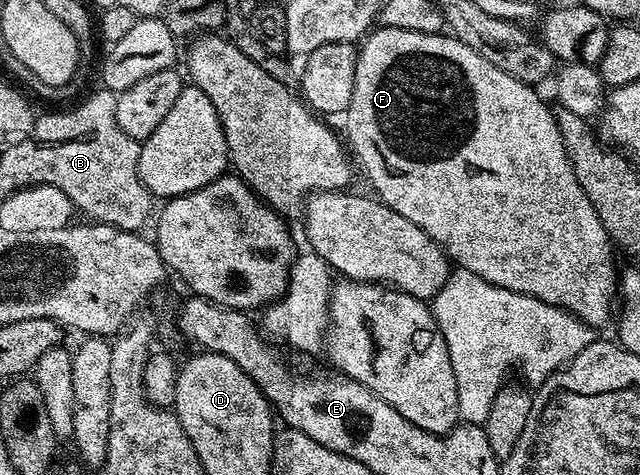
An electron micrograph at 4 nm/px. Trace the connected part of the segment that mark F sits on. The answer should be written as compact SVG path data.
M375 27L373 31L369 33L361 41L358 48L358 61L356 62L356 82L352 86L352 102L346 108L344 113L344 119L346 119L346 136L348 141L348 148L351 153L356 157L356 164L366 171L366 176L370 179L370 184L374 187L373 195L383 203L387 204L397 214L400 214L403 218L408 218L409 221L414 222L416 226L420 226L420 229L424 230L428 234L429 238L432 238L442 247L448 257L457 267L464 270L472 270L472 274L476 274L480 278L484 278L484 282L489 284L495 284L501 288L507 288L512 290L516 294L528 294L532 298L540 298L540 302L548 302L552 306L557 308L563 308L566 312L571 312L573 316L582 320L584 323L589 324L594 330L600 330L606 323L611 320L616 312L616 301L620 296L620 272L619 269L614 269L614 252L612 247L612 241L609 234L604 230L604 226L600 222L600 218L596 214L596 210L592 206L592 202L588 202L588 194L584 194L584 190L580 186L580 182L576 178L576 174L572 170L572 162L568 158L568 154L564 150L564 138L560 134L558 129L558 123L554 117L552 108L542 101L542 96L538 93L537 87L525 84L520 78L514 77L512 74L505 73L499 66L494 66L487 59L483 58L472 50L470 46L466 46L464 42L455 40L450 34L434 35L432 33L414 33L412 30L404 29L392 29L386 27Z

